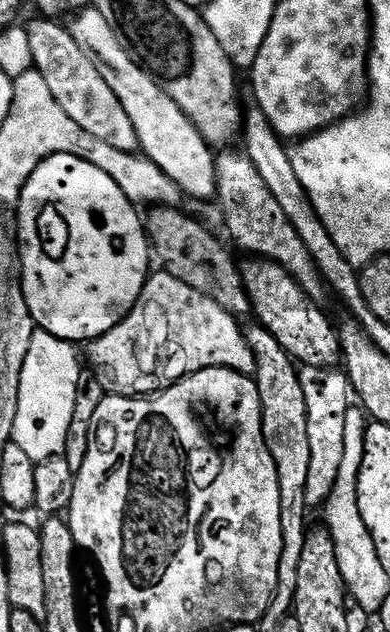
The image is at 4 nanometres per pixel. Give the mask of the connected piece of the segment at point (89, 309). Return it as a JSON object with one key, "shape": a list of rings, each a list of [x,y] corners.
{"shape":[[[56,155],[31,173],[17,207],[17,237],[21,244],[23,297],[40,330],[66,343],[81,345],[115,329],[129,316],[151,274],[151,244],[137,211],[103,169],[79,157]]]}

